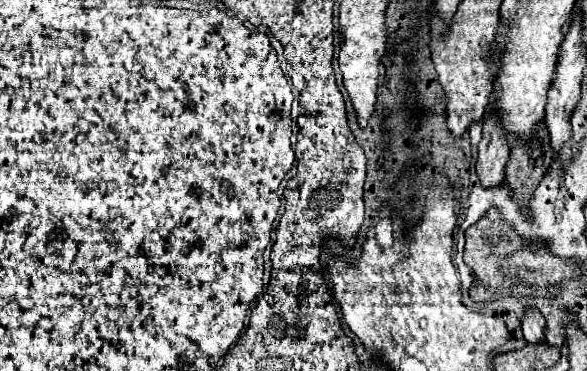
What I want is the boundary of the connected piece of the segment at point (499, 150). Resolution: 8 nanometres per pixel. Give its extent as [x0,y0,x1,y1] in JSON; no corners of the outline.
[477,119,509,189]

